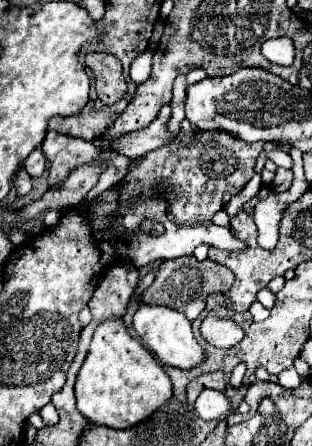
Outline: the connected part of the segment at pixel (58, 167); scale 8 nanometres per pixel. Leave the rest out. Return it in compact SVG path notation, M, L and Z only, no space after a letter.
M47 132L41 152L49 162L49 186L61 186L61 182L79 166L97 162L99 150L93 142L81 138L69 138L59 132Z

